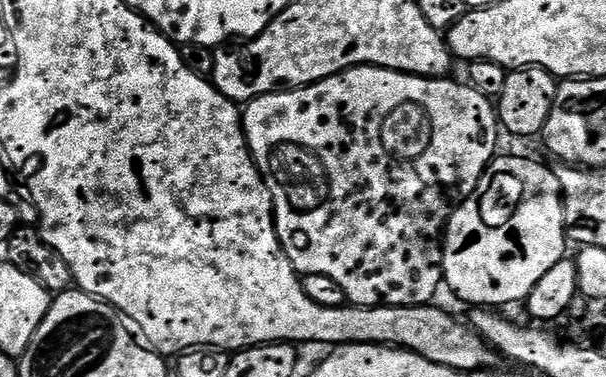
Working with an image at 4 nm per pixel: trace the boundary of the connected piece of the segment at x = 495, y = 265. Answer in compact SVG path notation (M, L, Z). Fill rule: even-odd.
M502 155L492 159L475 192L464 199L459 208L451 214L451 220L447 223L447 230L443 237L443 278L446 286L448 288L451 286L465 302L475 303L471 305L479 309L503 309L506 303L522 304L533 289L533 285L537 285L537 281L541 281L541 277L545 277L545 273L549 273L549 269L553 269L553 265L557 265L557 261L561 261L568 254L567 215L563 212L563 193L559 190L559 182L554 170L550 166L547 168L545 164L538 163L535 159L522 159L519 155Z

